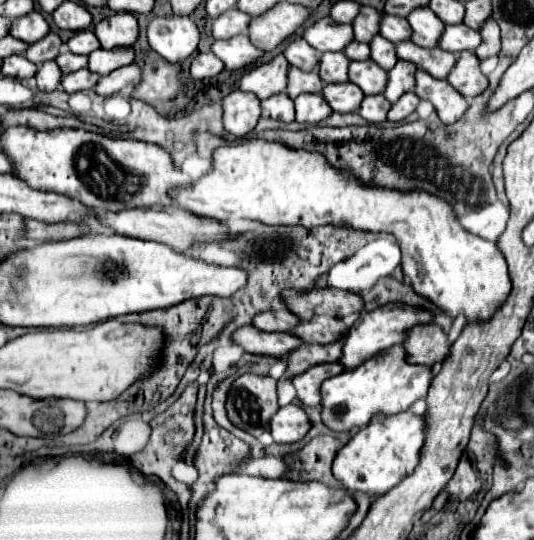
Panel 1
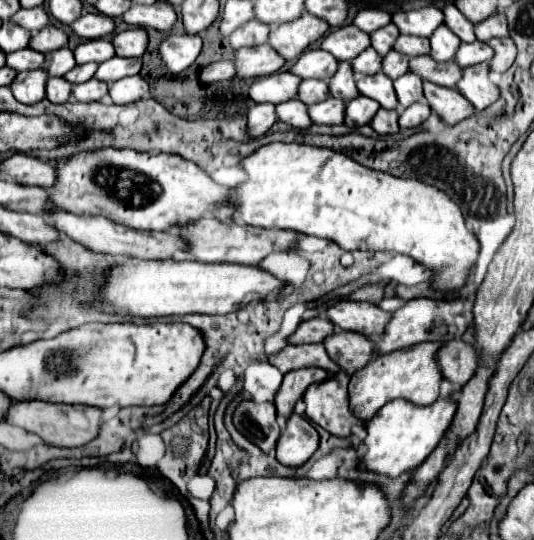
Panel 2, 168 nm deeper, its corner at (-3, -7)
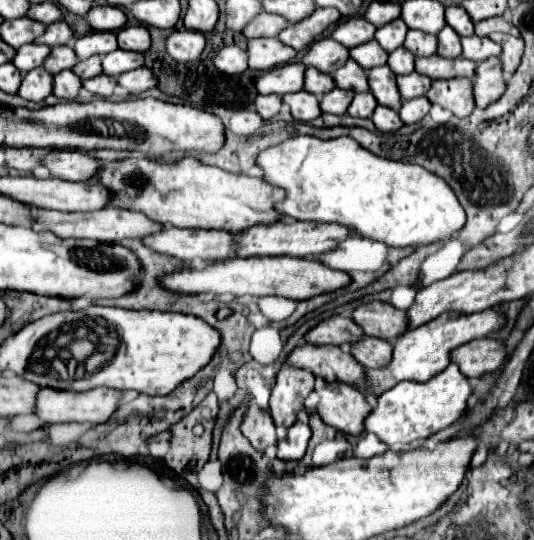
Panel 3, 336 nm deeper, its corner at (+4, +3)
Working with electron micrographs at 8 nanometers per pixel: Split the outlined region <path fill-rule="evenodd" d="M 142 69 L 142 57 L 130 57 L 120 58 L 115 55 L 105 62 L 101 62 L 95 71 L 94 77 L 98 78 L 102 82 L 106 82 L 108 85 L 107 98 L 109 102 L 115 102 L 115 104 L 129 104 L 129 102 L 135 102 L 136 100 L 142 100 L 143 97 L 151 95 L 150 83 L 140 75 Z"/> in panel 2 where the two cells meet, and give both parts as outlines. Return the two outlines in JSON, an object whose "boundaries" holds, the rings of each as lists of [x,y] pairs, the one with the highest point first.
{"boundaries":[[[[115,55],[105,62],[101,62],[95,71],[94,77],[107,85],[113,84],[128,76],[140,75],[142,69],[142,57],[120,58]]],[[[142,75],[128,76],[108,85],[107,98],[115,104],[129,104],[151,95],[150,83]]]]}

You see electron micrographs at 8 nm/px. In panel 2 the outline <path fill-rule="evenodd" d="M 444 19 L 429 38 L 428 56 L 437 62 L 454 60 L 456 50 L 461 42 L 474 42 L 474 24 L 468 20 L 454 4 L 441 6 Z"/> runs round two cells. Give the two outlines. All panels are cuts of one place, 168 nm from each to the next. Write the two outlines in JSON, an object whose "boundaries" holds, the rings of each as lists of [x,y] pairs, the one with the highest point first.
{"boundaries":[[[[454,4],[441,6],[443,11],[445,26],[456,34],[463,42],[474,42],[474,24],[468,20]]],[[[443,23],[431,33],[429,42],[428,56],[437,62],[449,62],[449,60],[454,60],[456,50],[459,49],[462,40]]]]}

